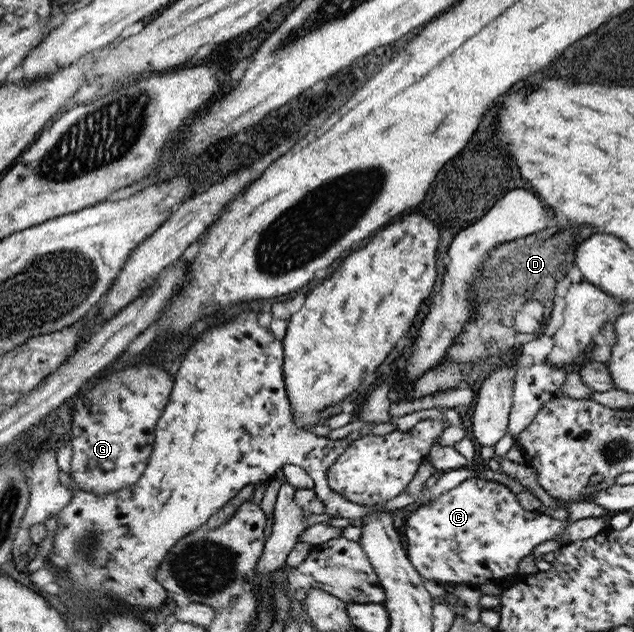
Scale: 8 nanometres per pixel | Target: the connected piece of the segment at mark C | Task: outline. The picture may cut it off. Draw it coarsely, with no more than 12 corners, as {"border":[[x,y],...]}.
{"border":[[468,478],[404,517],[423,580],[500,583],[547,539],[596,535],[606,517],[524,509]]}

